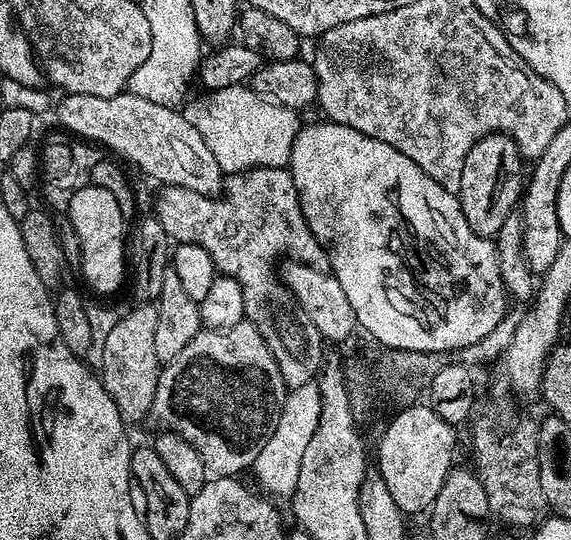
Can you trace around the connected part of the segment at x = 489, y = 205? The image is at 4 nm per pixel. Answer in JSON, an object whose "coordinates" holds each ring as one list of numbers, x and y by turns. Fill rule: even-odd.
{"coordinates":[[491,133,482,138,474,147,470,147,470,155,466,155,466,163,462,167,458,196,462,215,466,215,466,223,470,223,470,227,478,235,495,238,506,215,517,212,525,184,526,161,521,157,514,139,504,133]]}

